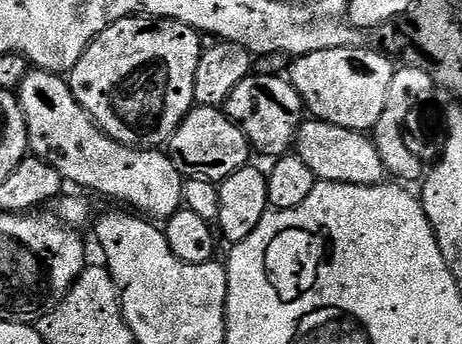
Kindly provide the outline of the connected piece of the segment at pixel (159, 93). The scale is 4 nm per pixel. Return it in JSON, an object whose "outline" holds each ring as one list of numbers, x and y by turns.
{"outline":[[122,18,111,22,109,28,90,43,84,56,80,56,80,60,68,71,70,90,78,103,90,113,95,124,112,140,125,146,162,148,169,143,195,105,196,68,202,59,203,49,203,35,174,18]]}

